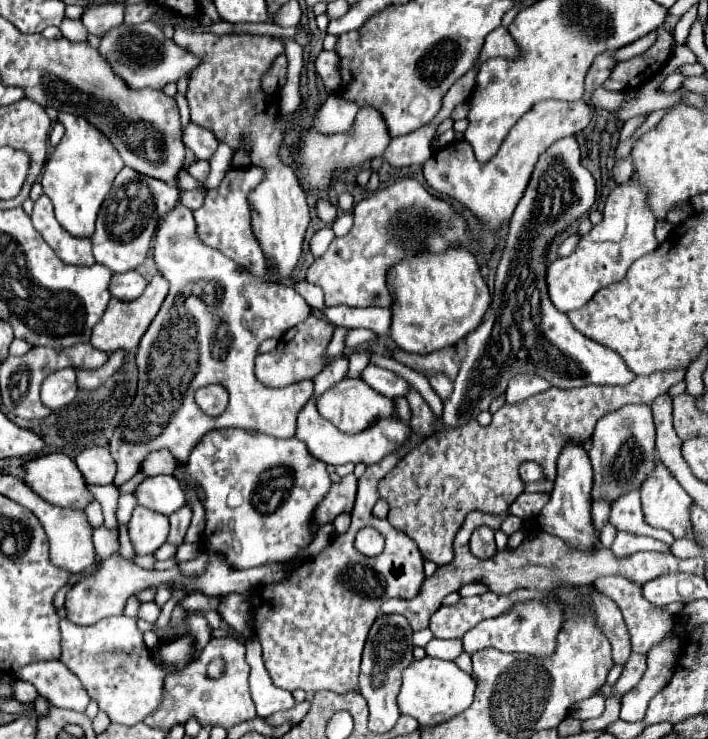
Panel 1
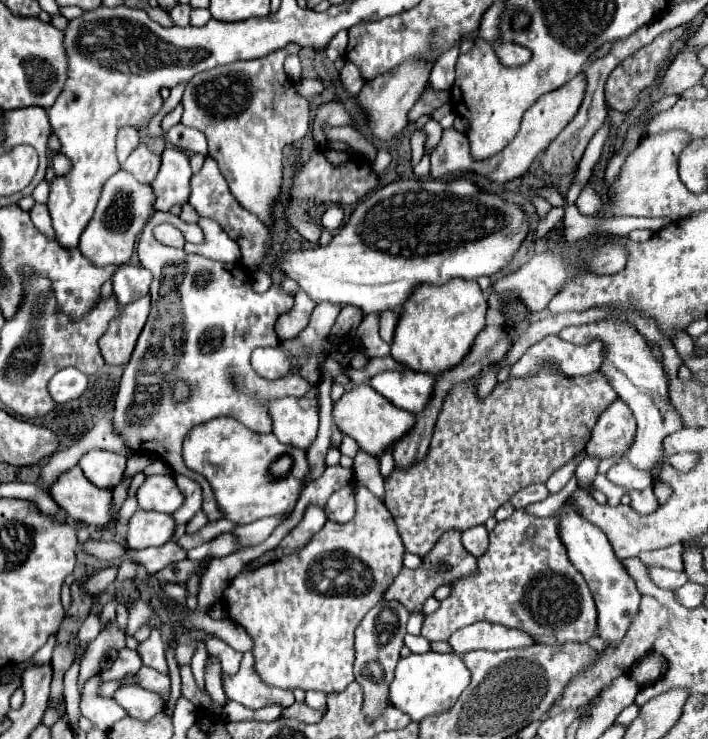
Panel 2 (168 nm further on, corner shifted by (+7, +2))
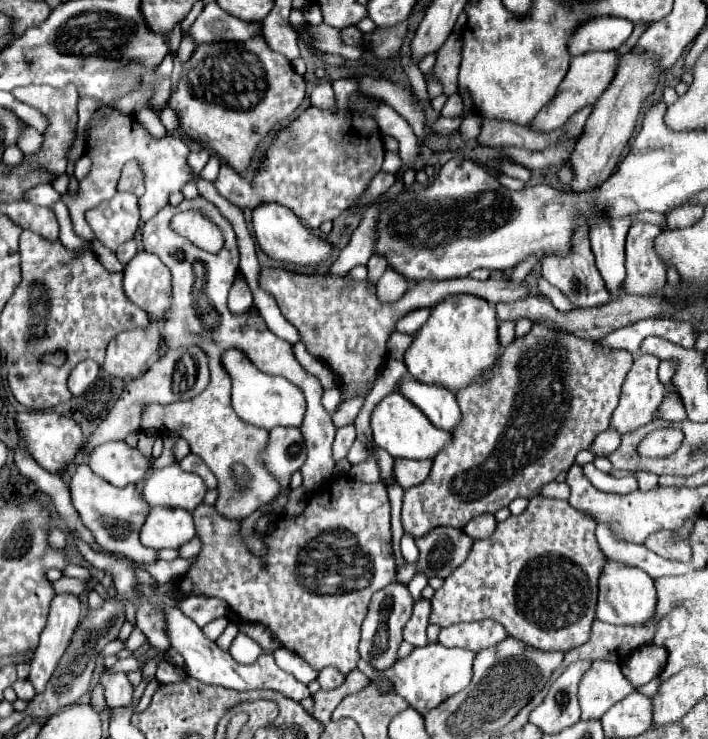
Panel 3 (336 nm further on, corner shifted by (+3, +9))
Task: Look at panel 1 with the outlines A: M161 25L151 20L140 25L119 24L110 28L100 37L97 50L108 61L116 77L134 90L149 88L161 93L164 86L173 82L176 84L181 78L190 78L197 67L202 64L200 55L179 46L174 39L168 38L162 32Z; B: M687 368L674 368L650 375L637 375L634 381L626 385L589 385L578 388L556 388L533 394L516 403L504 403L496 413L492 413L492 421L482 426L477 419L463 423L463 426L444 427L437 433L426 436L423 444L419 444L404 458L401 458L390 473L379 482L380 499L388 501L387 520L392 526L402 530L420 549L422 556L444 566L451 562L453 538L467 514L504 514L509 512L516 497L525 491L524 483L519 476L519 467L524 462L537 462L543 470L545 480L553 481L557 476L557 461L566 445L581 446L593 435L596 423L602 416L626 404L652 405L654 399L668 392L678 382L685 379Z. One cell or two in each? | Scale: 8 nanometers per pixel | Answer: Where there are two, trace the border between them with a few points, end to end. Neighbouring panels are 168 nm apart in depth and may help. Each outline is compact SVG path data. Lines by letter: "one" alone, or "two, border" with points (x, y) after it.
A: one
B: one

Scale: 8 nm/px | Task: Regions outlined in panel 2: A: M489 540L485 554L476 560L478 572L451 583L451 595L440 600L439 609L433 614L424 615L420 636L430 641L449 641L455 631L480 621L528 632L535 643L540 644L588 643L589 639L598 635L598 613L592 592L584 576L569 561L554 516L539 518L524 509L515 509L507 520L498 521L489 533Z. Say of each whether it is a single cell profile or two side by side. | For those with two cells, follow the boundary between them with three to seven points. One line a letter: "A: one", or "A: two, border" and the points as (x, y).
A: one

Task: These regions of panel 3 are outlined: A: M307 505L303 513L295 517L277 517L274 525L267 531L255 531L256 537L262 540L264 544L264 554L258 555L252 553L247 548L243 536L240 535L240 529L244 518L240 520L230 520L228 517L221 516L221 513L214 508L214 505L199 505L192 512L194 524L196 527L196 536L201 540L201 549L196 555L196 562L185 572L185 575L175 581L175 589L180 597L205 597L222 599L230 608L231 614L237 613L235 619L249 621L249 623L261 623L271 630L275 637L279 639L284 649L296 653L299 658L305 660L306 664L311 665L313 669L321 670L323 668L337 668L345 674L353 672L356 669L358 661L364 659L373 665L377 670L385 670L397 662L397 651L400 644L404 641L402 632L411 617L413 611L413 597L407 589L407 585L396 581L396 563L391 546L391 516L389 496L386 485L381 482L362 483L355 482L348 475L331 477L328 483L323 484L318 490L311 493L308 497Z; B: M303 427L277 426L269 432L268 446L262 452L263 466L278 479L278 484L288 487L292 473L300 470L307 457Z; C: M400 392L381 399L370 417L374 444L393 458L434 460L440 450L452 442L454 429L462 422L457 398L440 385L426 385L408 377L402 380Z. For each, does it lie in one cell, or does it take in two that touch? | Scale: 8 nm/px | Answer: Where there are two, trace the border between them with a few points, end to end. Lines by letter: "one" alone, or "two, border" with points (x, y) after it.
A: two, border (395, 581), (380, 588), (368, 602), (357, 648), (360, 658)
B: one
C: two, border (399, 392), (436, 426), (452, 433)

